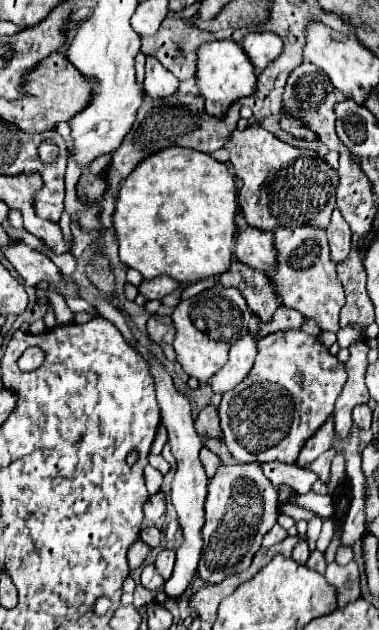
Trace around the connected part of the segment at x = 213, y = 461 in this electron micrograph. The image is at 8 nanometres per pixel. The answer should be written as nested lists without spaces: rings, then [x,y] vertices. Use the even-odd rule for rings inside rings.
[[[202,447],[199,457],[209,480],[212,479],[213,475],[215,475],[215,471],[220,464],[220,458],[206,447]]]

